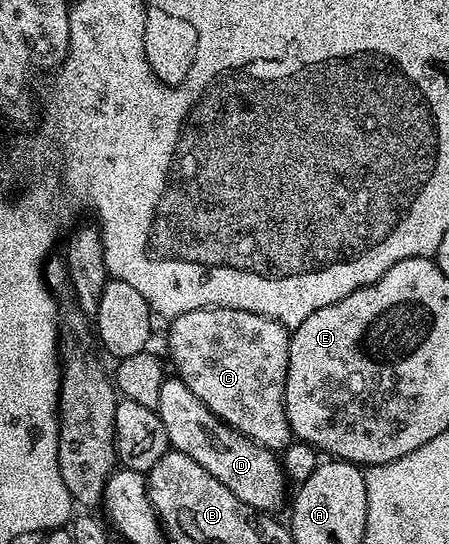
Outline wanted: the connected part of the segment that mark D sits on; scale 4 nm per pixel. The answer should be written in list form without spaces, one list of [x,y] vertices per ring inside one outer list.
[[[179,377],[165,379],[156,411],[167,430],[170,448],[189,455],[245,505],[264,513],[276,512],[282,505],[287,478],[280,458],[219,420]]]

